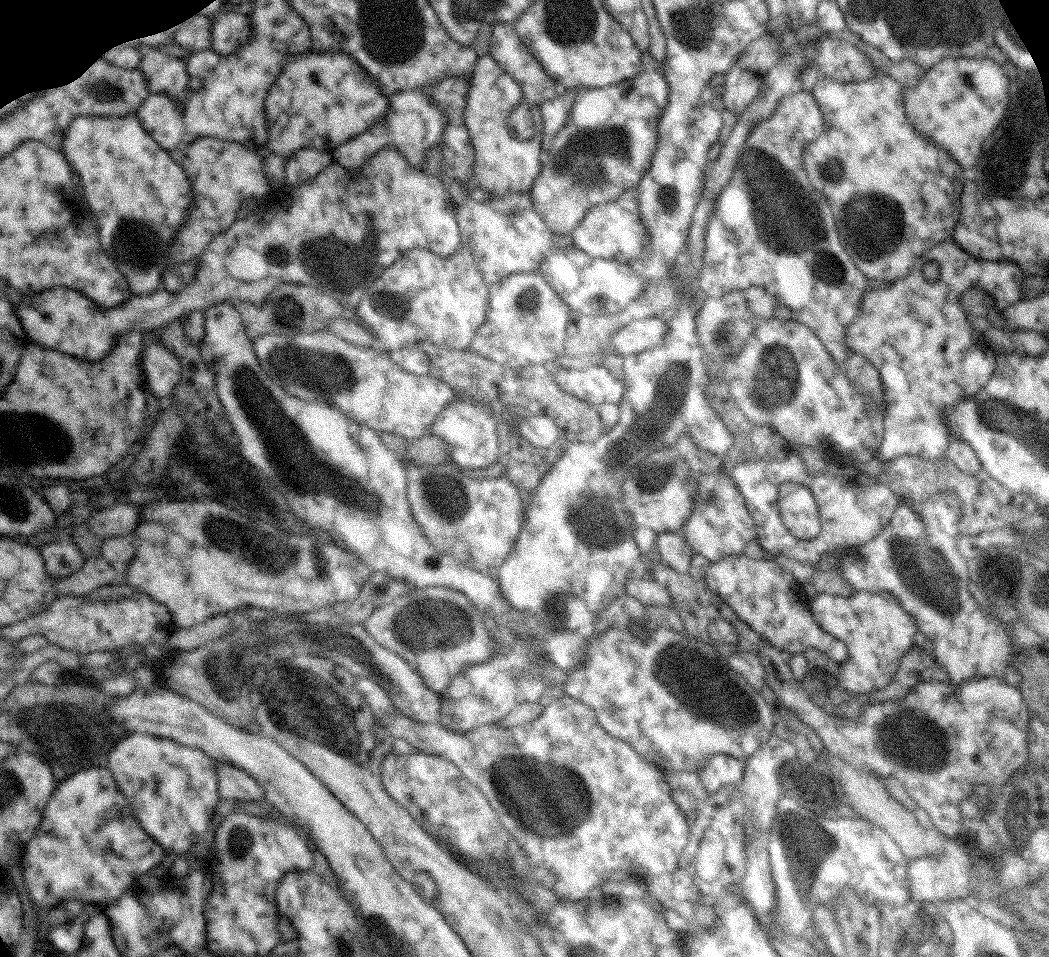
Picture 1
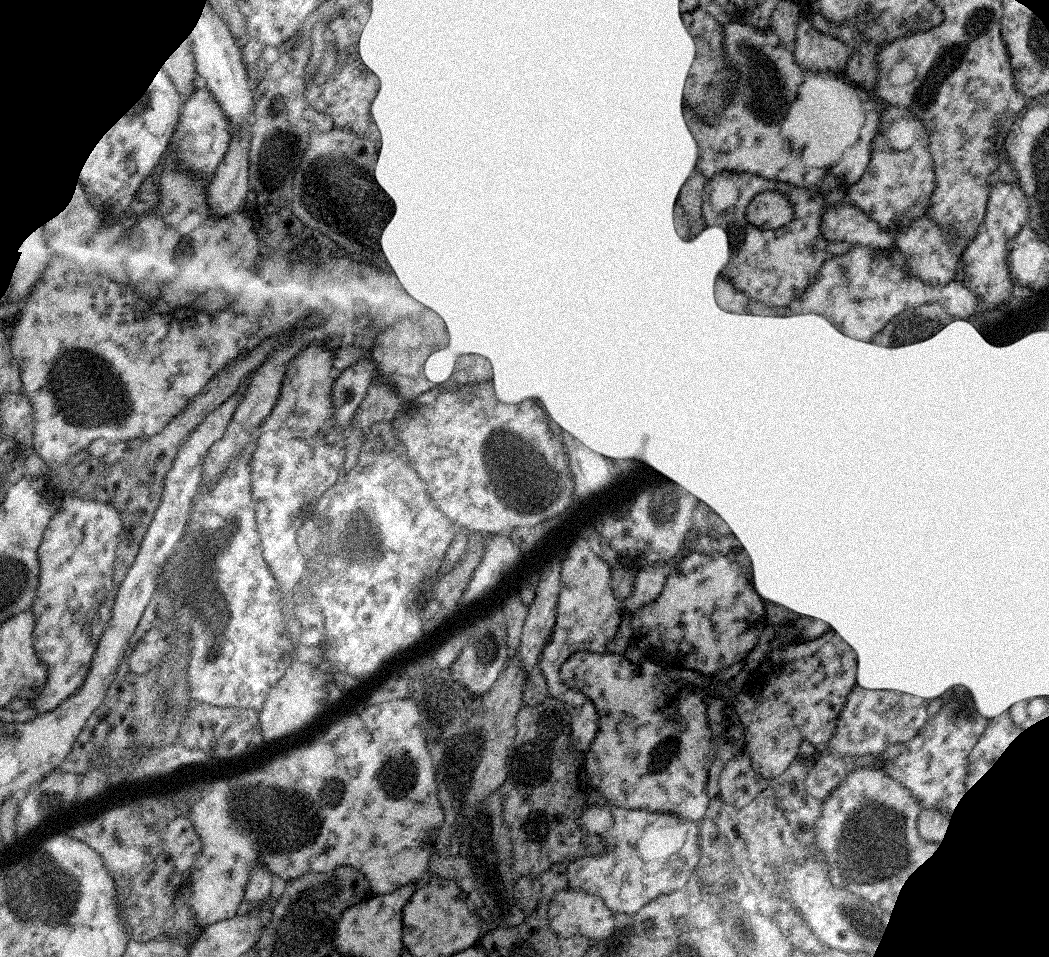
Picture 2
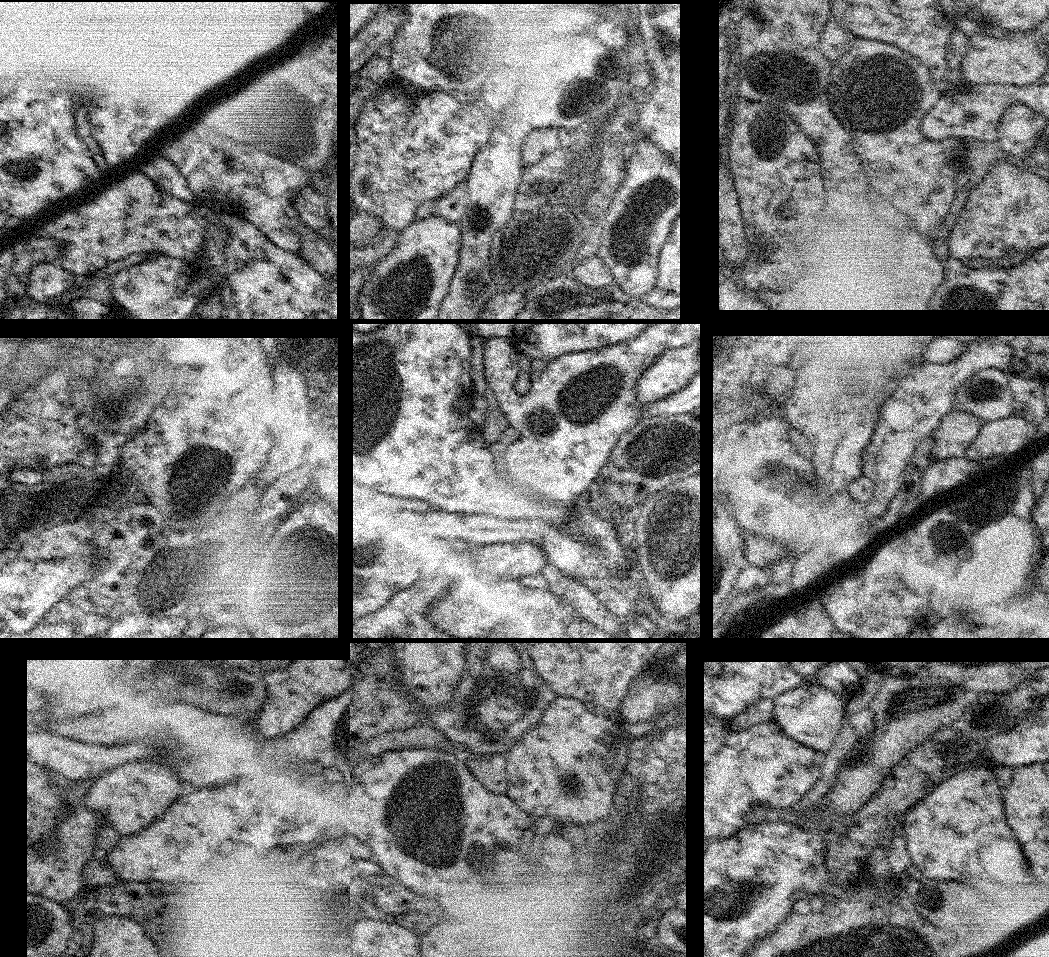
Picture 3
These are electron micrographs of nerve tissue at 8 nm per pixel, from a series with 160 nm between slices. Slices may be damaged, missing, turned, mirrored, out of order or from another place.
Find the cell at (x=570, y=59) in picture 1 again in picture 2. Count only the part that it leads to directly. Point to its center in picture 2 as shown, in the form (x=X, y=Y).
(x=1034, y=260)

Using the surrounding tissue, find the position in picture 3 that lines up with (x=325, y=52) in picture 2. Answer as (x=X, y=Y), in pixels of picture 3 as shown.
(x=408, y=115)

